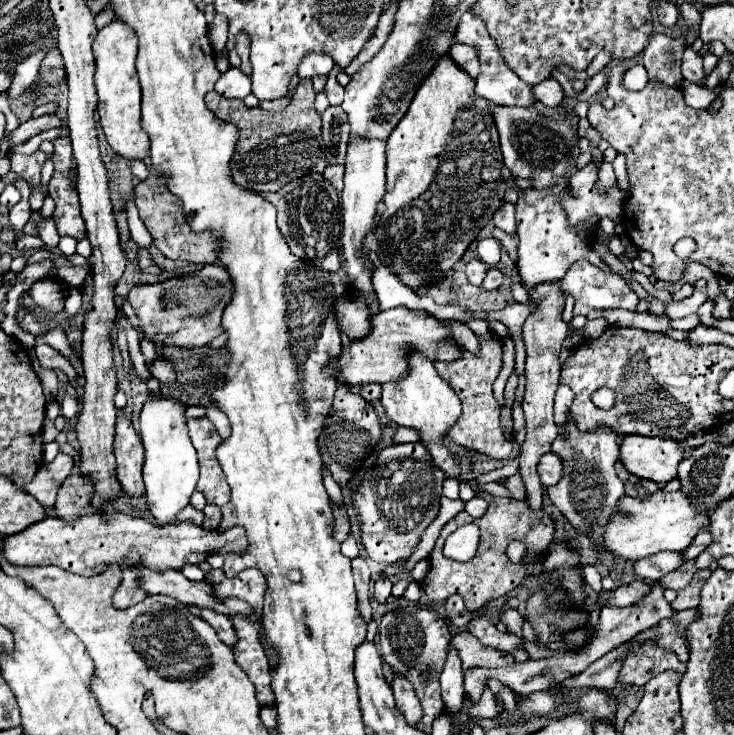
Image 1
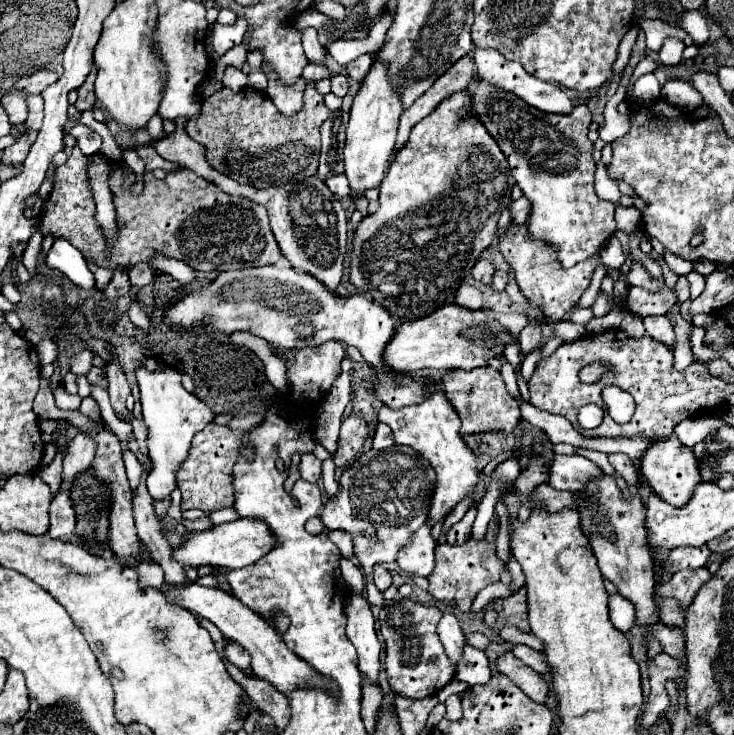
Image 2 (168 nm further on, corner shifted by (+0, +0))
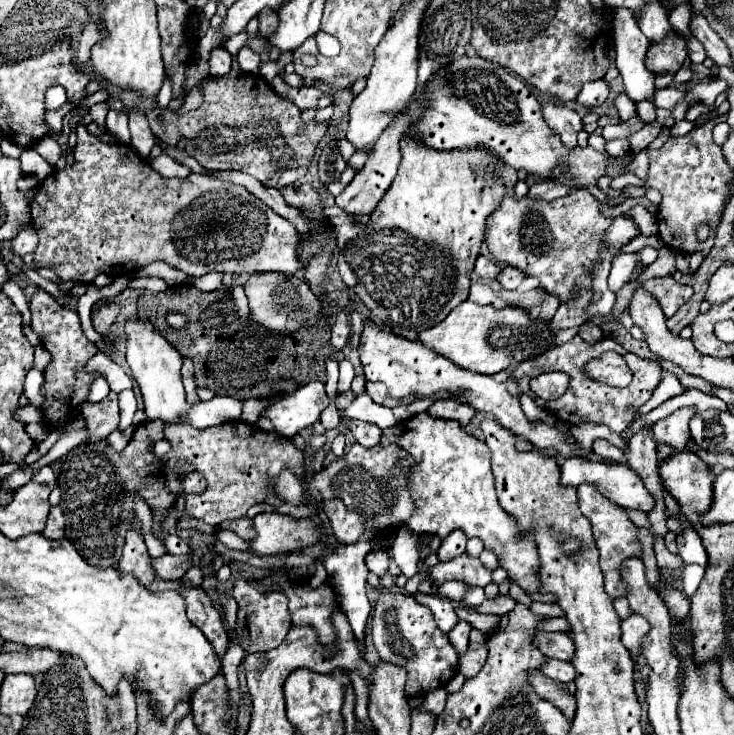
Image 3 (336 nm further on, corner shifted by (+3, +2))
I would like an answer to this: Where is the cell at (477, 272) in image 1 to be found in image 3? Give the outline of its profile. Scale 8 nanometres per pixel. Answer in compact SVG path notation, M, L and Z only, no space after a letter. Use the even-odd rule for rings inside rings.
M479 256L477 262L475 262L475 276L481 278L481 280L497 278L499 270L501 270L501 268L499 268L495 262L491 262L489 258L485 258L485 256Z

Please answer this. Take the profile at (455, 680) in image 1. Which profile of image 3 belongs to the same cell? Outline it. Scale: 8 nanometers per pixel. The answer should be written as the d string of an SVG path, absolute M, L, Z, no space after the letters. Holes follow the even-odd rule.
M417 592L415 600L421 602L423 606L427 606L433 612L439 630L449 632L459 622L459 618L455 614L455 608L453 608L453 604L451 604L449 598L441 598L441 596L435 596L435 594L421 594L421 592Z

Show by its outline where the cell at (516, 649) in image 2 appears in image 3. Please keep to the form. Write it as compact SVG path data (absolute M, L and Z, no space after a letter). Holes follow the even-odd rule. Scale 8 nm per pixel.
M547 658L547 662L545 662L541 672L545 676L553 678L553 680L563 682L563 684L575 680L575 668L571 666L571 662L561 662L561 660L555 660L555 658Z

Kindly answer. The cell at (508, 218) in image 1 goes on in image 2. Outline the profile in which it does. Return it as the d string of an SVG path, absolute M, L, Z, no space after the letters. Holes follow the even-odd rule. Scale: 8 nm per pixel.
M522 196L522 198L518 198L518 200L514 200L512 204L510 204L510 216L512 216L512 220L520 226L520 224L524 224L526 222L526 216L528 216L528 212L530 212L530 204L528 204L528 200Z

